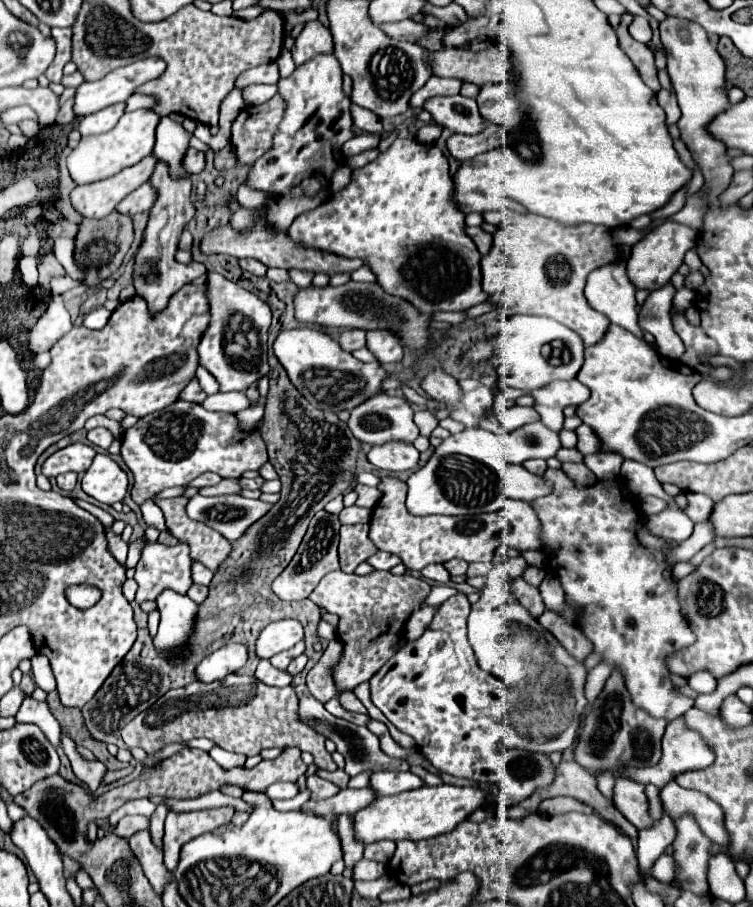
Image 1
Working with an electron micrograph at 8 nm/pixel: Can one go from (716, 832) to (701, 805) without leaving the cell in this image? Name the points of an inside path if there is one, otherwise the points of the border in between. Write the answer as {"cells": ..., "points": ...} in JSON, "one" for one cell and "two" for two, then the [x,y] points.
{"cells":"one","points":[[707,823]]}

